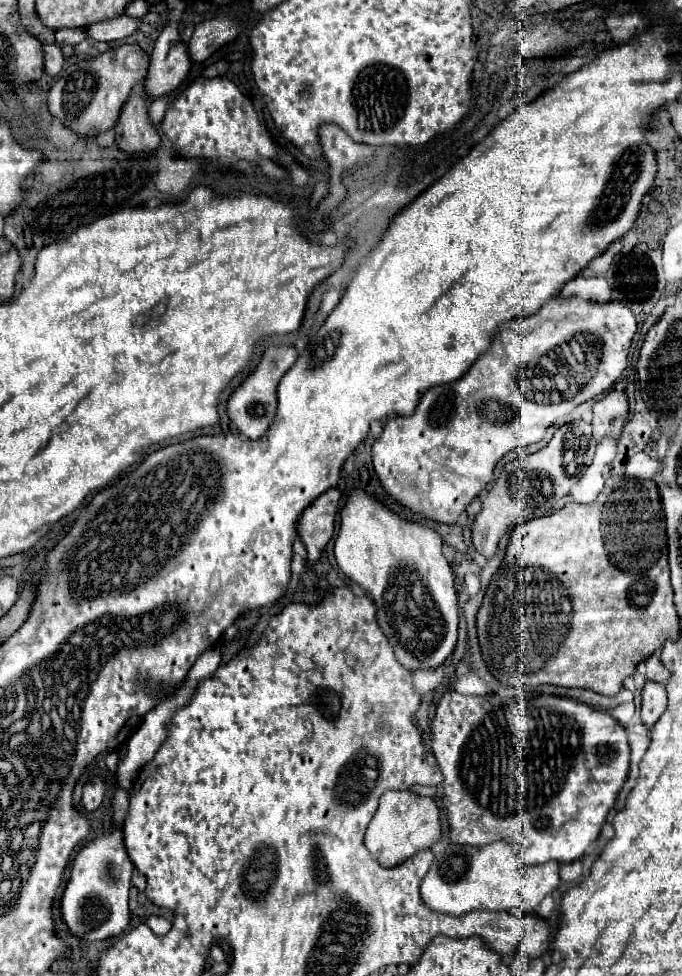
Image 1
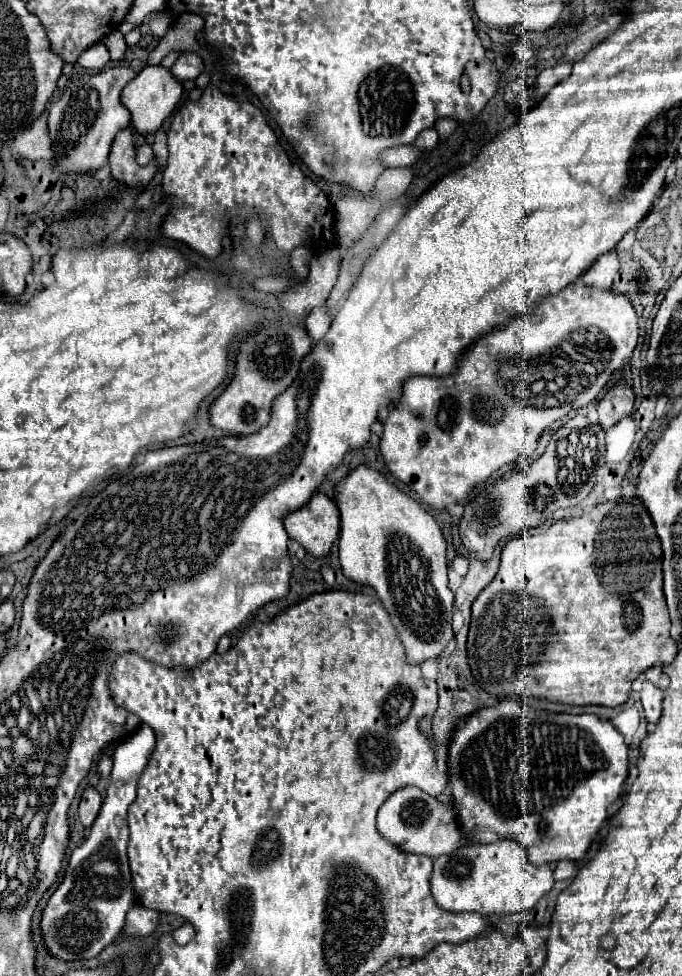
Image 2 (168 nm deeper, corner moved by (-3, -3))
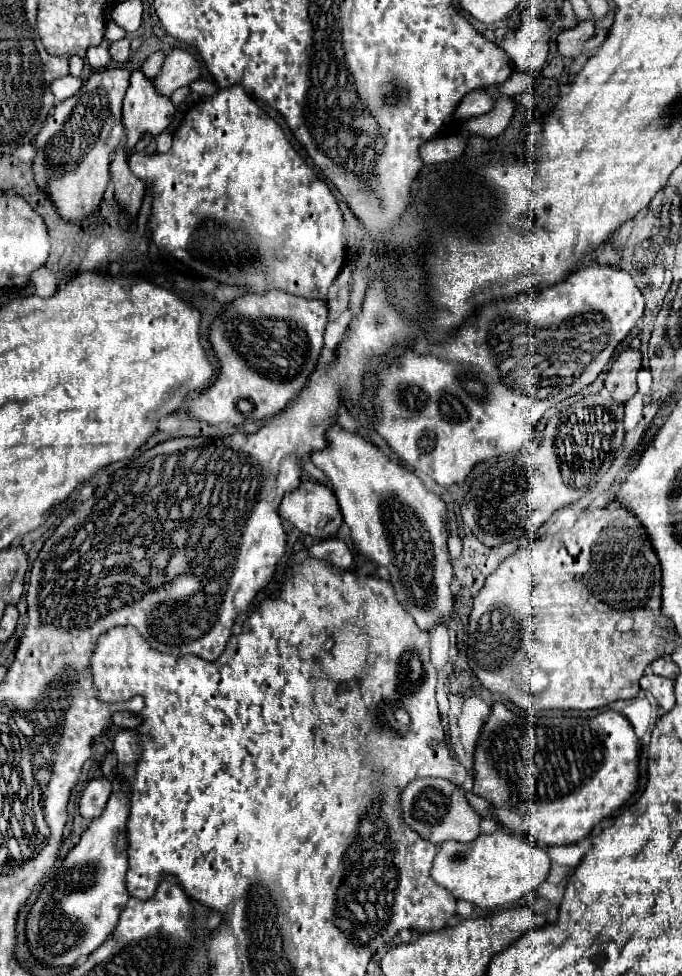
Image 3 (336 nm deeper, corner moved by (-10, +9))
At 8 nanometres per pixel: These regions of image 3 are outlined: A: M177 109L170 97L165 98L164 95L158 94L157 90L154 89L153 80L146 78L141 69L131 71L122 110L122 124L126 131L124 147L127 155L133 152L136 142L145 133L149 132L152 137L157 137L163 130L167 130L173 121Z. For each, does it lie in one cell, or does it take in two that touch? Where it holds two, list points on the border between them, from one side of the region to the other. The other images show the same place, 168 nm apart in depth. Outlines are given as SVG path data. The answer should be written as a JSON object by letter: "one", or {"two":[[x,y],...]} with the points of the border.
{"A":"one"}

